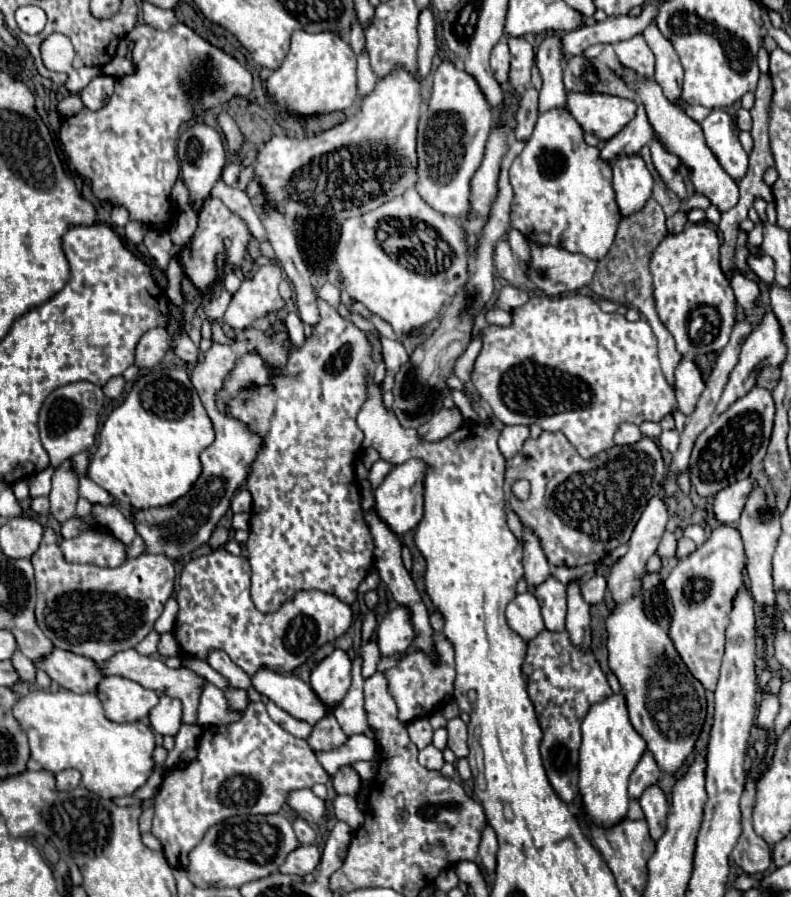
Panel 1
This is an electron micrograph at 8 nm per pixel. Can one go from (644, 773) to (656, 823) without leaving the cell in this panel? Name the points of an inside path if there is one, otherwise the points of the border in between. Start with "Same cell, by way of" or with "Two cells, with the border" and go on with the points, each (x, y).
Two cells, with the border (638, 800), (640, 798), (640, 795), (646, 790), (646, 787), (649, 787), (653, 784), (658, 784)

